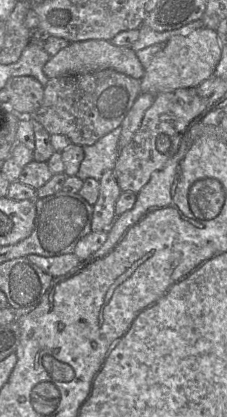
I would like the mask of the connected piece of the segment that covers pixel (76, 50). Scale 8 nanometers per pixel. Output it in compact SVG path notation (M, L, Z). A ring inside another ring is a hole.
M87 40L72 42L48 60L43 67L44 74L49 78L56 78L67 74L85 74L94 71L113 69L131 78L140 80L144 74L144 67L136 52L128 47L113 45L108 40Z

